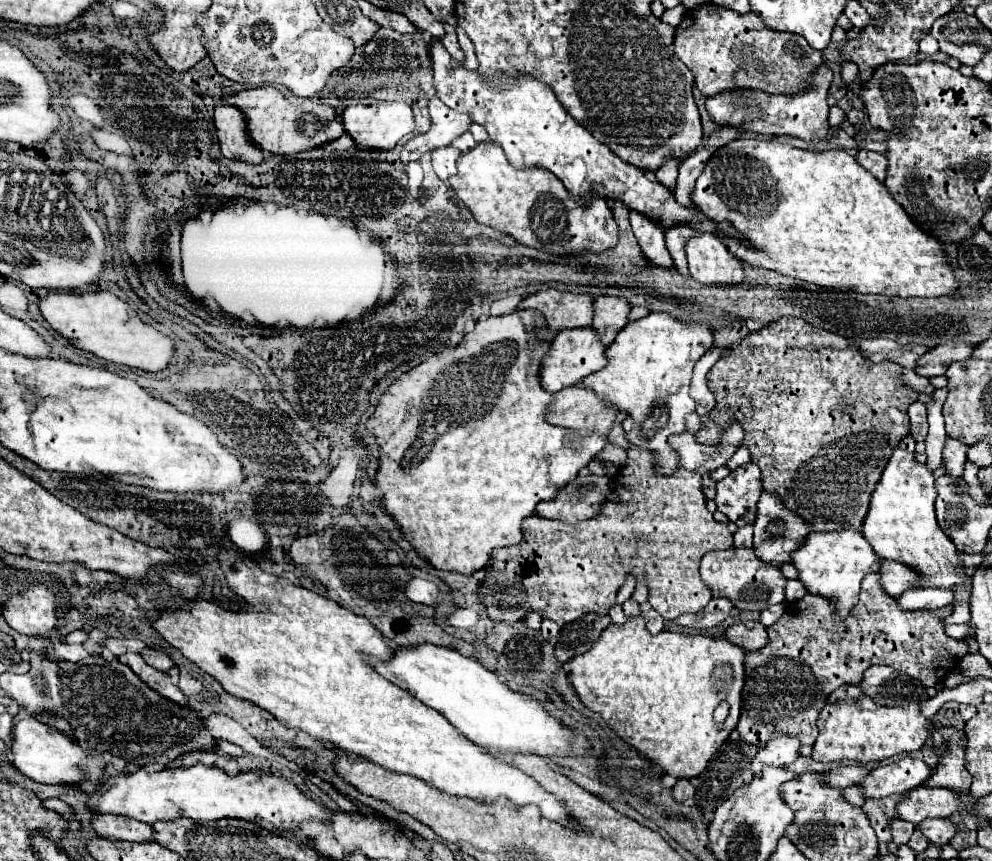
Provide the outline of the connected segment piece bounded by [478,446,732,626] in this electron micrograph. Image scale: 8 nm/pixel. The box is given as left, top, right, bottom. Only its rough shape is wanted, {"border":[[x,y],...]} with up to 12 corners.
{"border":[[628,448],[620,502],[534,514],[478,592],[492,620],[608,614],[628,572],[666,622],[712,600],[732,532],[702,476]]}

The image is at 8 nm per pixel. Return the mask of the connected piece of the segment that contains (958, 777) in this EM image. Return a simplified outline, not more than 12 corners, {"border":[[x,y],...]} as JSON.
{"border":[[934,732],[940,762],[926,787],[970,792],[966,734]]}

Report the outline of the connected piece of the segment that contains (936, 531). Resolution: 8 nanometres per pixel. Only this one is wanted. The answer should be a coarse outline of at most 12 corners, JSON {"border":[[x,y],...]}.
{"border":[[896,446],[862,534],[918,586],[968,578],[936,522],[934,472]]}

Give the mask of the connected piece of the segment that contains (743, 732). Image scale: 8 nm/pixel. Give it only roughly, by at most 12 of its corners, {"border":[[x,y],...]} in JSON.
{"border":[[866,574],[786,604],[746,654],[740,738],[810,756],[826,696],[872,664],[936,686],[968,654],[950,604],[902,610]]}

